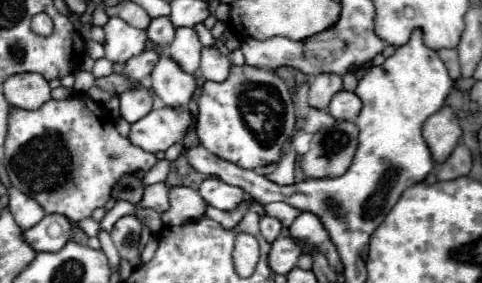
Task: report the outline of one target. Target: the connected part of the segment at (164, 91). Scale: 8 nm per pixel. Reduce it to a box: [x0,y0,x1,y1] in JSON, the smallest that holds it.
[150,55,198,107]

